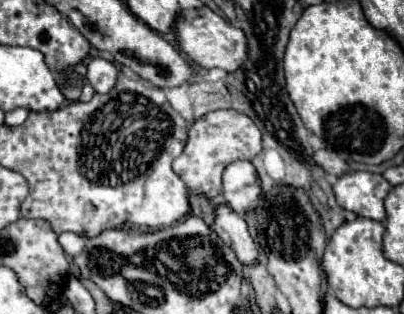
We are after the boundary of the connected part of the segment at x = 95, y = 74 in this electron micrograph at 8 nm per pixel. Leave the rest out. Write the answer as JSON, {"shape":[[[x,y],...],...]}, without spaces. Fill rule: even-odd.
{"shape":[[[95,57],[87,65],[87,69],[89,69],[87,79],[97,93],[109,93],[109,89],[113,89],[113,85],[117,83],[117,77],[119,77],[117,67],[103,57]]]}

